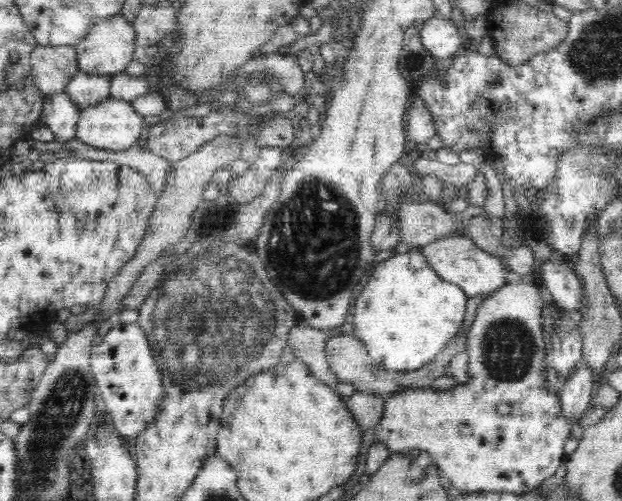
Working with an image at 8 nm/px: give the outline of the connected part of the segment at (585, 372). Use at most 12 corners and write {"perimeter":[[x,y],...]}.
{"perimeter":[[582,356],[559,392],[572,427],[593,401],[595,380]]}

